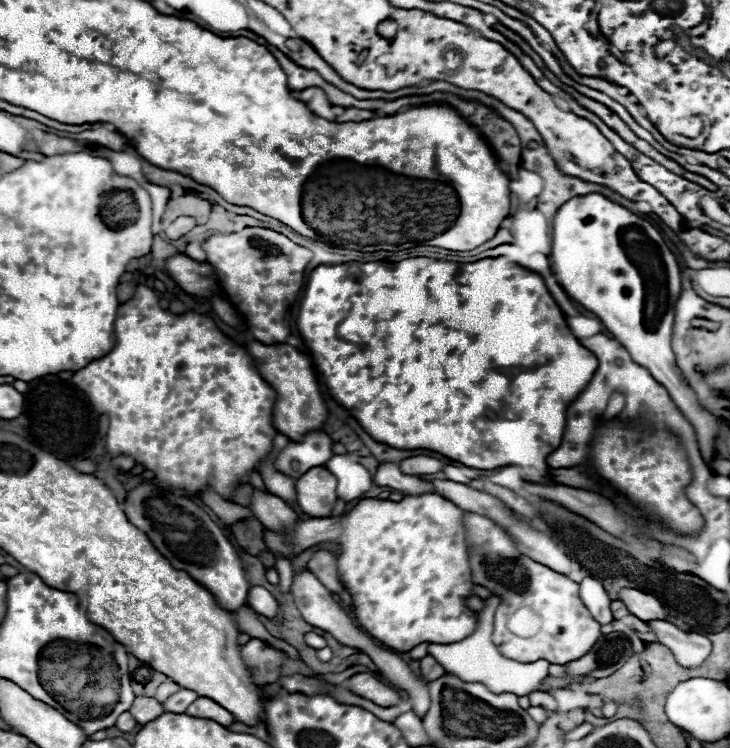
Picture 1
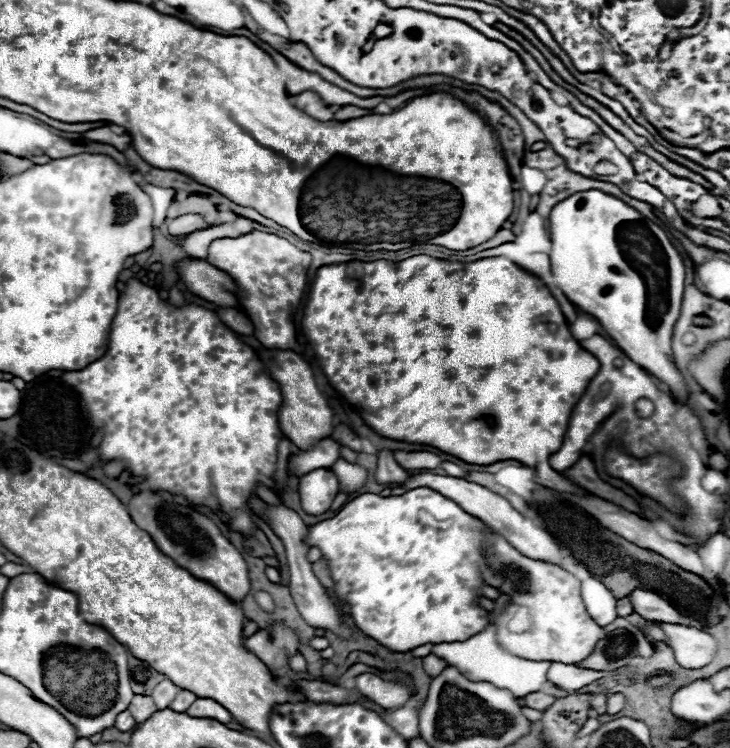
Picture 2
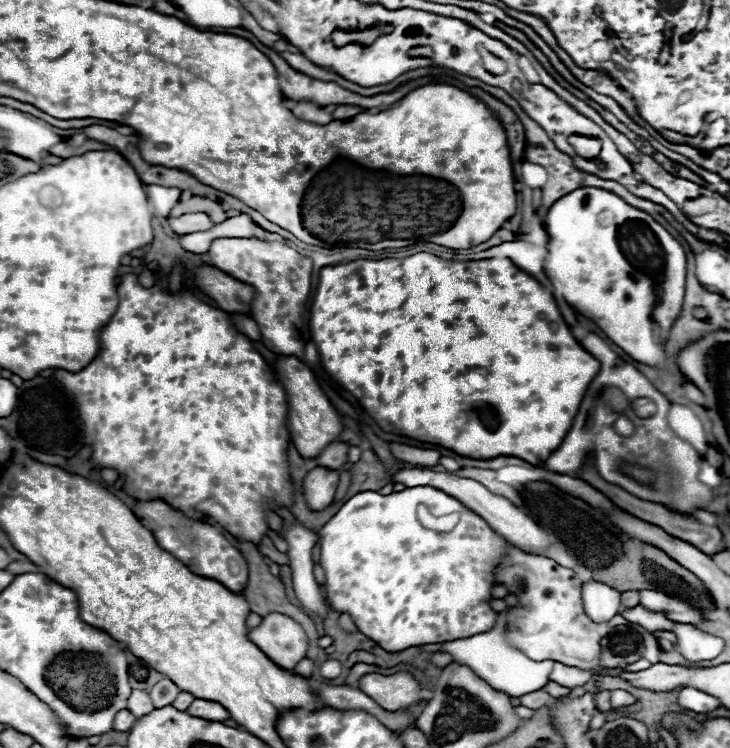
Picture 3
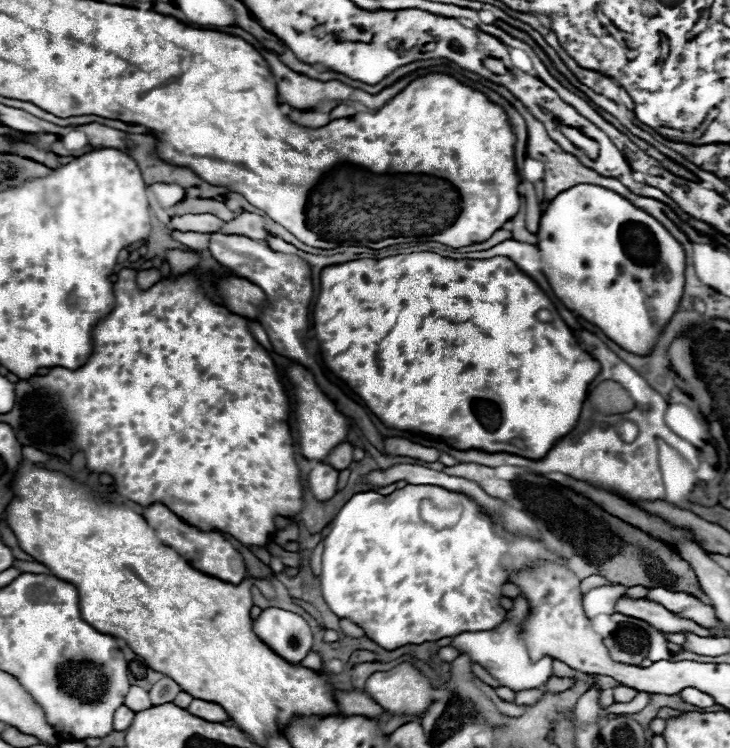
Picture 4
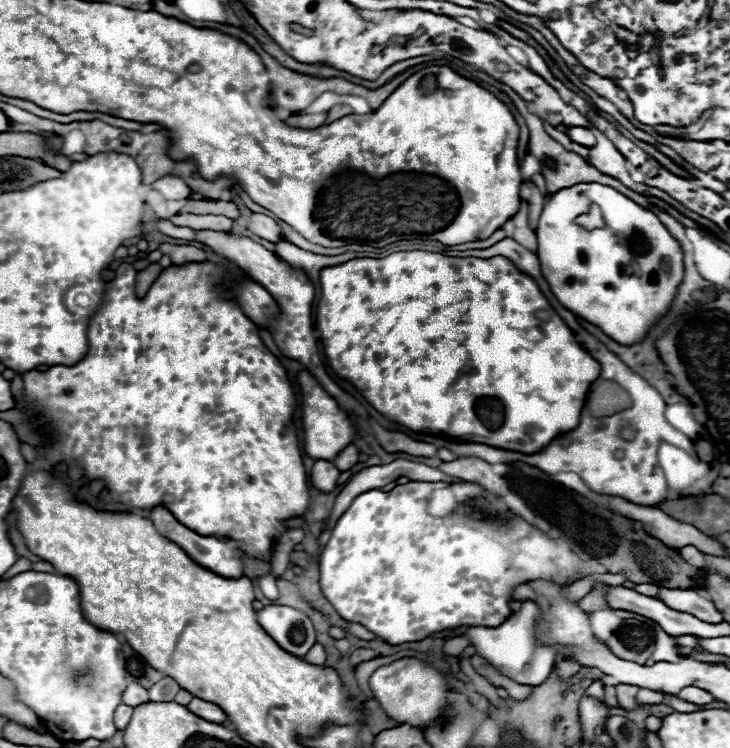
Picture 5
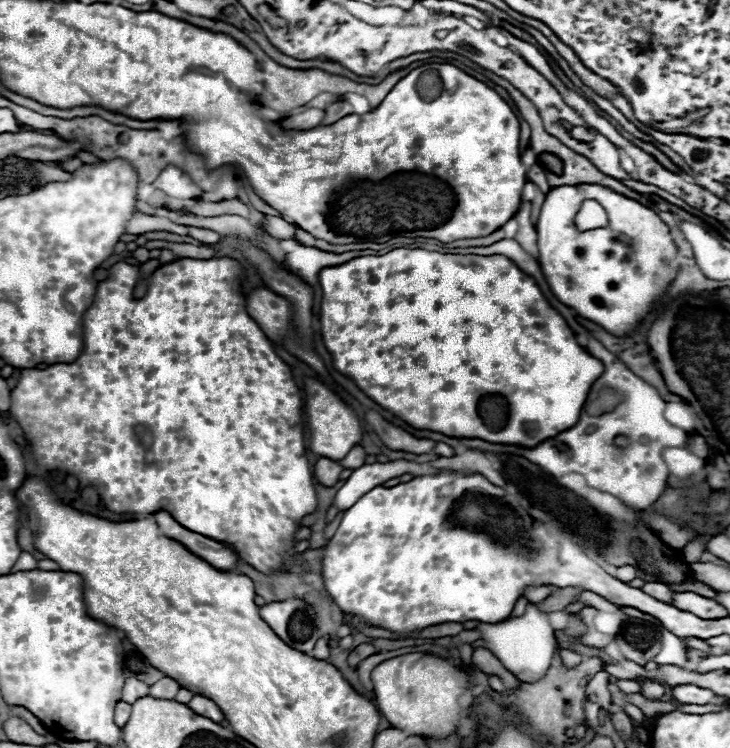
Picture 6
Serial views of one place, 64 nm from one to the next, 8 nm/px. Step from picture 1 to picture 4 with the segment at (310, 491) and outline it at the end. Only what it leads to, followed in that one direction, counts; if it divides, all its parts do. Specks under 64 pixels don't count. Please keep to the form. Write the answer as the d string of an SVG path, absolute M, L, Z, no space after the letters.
M318 462L308 474L308 488L318 500L332 498L336 494L336 484L338 484L338 470L332 468L330 464Z

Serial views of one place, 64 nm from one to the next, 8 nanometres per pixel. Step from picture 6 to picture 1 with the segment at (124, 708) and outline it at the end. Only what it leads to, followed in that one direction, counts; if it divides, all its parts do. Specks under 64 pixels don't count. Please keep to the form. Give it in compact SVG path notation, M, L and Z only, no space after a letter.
M122 712L116 720L116 728L122 732L130 732L130 730L134 730L134 726L136 726L136 720L132 718L130 712Z

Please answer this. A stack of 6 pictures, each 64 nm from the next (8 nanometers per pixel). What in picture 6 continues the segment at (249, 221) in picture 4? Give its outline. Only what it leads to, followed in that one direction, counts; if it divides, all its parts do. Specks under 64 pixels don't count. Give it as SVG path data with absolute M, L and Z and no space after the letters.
M270 216L266 222L266 232L274 238L294 238L296 230L296 224L288 222L284 216Z

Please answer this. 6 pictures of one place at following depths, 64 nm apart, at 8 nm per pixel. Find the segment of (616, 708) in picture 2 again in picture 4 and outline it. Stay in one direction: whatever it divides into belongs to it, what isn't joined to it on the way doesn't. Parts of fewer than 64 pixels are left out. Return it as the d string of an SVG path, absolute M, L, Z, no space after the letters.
M628 686L614 688L614 702L630 702L630 700L634 700L634 696L636 696L634 688L628 688Z

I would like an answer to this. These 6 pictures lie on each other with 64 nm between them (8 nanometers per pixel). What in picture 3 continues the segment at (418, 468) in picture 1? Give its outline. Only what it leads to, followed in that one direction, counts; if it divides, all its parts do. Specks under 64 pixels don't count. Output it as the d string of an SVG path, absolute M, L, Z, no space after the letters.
M392 442L390 452L394 458L410 462L410 464L418 464L418 466L434 466L440 460L440 452L436 450L422 450L422 448L400 444L400 442Z

